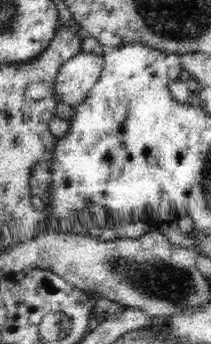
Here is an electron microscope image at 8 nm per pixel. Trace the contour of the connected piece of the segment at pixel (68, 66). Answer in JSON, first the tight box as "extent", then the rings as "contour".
{"extent":[53,50,103,108],"contour":[[[80,50],[71,60],[62,64],[53,86],[56,102],[66,102],[72,108],[83,102],[99,80],[103,62],[103,55]]]}

